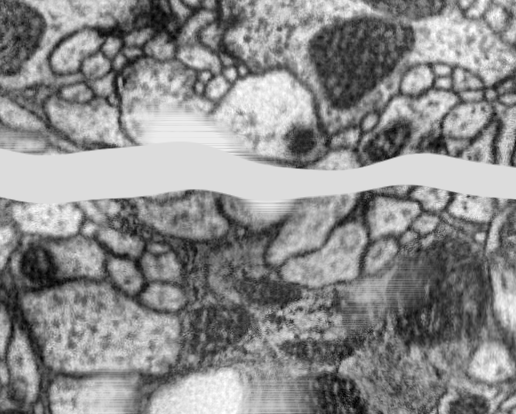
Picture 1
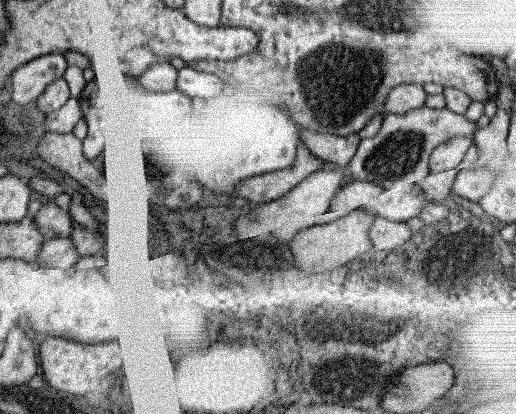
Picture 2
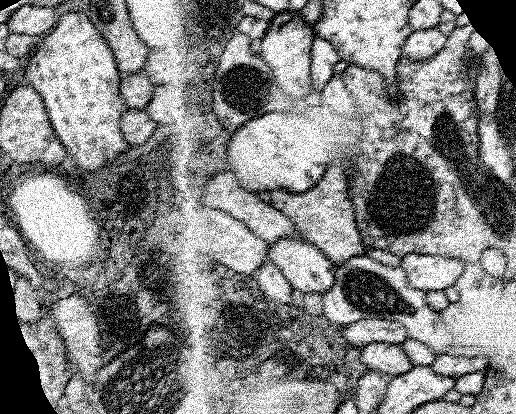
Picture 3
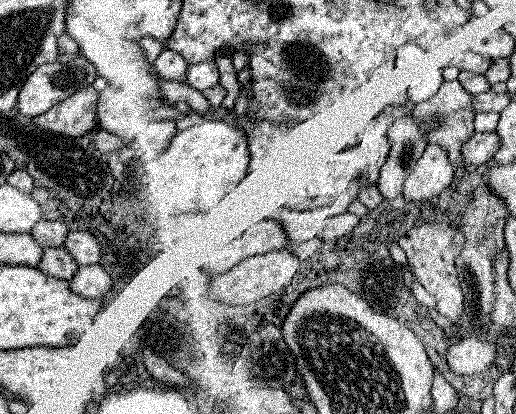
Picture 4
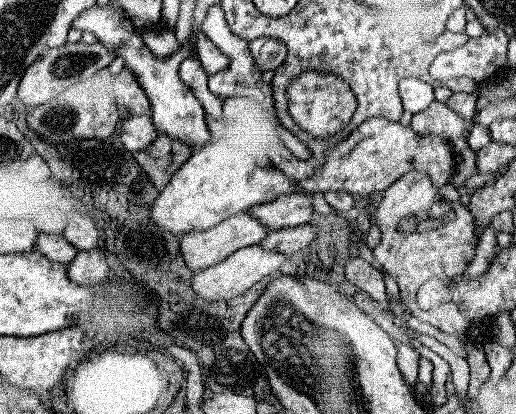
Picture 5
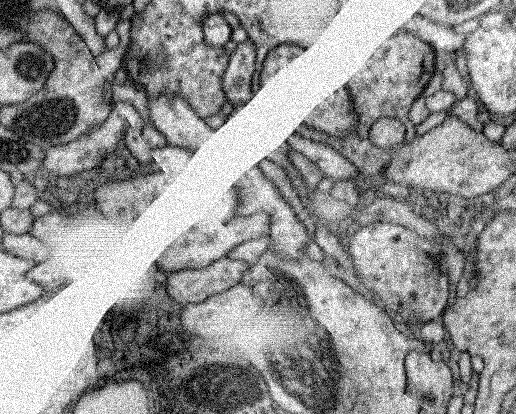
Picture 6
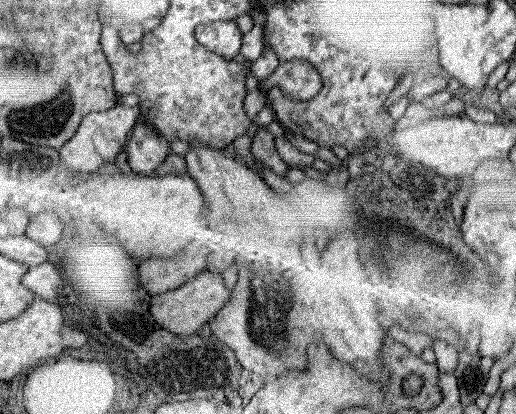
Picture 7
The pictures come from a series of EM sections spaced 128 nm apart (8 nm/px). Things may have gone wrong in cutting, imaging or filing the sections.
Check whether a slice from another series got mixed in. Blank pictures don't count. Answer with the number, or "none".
none

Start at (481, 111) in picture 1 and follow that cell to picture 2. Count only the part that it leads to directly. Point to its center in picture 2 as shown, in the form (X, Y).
(446, 159)

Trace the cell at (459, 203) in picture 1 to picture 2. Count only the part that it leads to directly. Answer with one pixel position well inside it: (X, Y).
(507, 199)

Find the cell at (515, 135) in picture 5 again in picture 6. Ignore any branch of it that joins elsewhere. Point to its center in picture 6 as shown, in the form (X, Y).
(503, 52)

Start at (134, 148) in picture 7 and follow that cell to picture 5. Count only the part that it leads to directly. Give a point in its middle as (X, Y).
(139, 131)

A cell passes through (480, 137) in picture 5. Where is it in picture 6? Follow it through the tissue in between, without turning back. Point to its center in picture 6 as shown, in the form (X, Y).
(494, 132)

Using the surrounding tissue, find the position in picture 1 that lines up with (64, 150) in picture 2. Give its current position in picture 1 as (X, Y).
(102, 124)

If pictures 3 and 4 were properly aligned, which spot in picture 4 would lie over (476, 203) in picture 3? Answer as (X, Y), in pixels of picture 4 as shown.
(358, 14)

